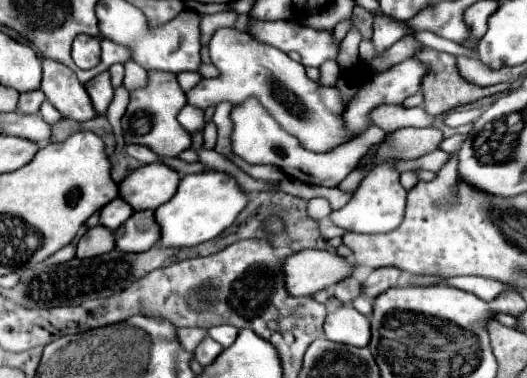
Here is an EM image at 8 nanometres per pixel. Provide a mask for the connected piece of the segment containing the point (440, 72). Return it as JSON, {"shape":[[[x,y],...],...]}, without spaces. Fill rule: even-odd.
{"shape":[[[422,49],[416,59],[424,61],[428,65],[428,77],[424,77],[424,85],[422,85],[422,93],[424,93],[424,109],[426,113],[430,113],[432,117],[436,115],[442,115],[458,105],[466,105],[466,103],[474,103],[482,97],[490,97],[490,95],[496,95],[496,93],[504,93],[510,89],[510,83],[498,83],[498,85],[490,85],[490,87],[480,87],[480,85],[474,85],[470,81],[466,81],[464,77],[460,77],[458,73],[458,67],[456,67],[456,57],[454,55],[448,55],[448,53],[440,53],[440,51],[434,51],[434,49]]]}

